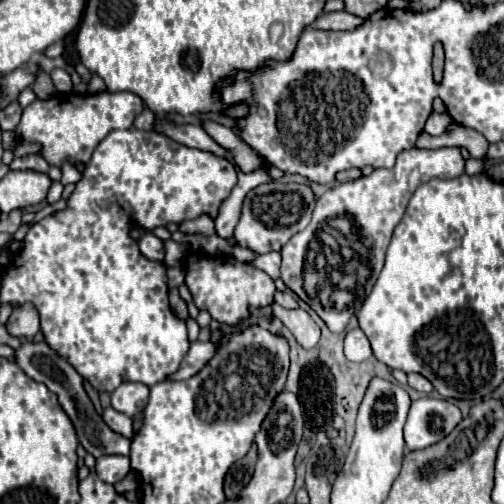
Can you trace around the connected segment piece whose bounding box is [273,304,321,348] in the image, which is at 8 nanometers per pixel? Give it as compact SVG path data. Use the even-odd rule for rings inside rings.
M273 304L273 314L289 328L289 332L295 336L295 340L303 346L303 348L313 348L317 342L319 342L319 326L311 320L311 316L301 310L301 308L295 308L295 310L285 310L277 304Z

